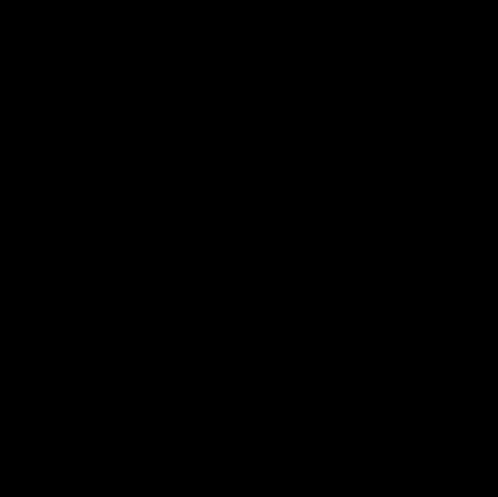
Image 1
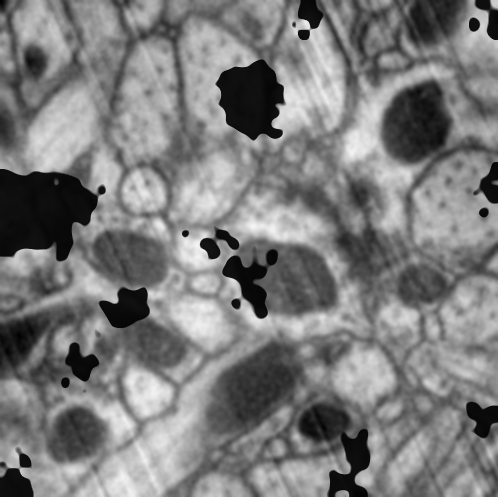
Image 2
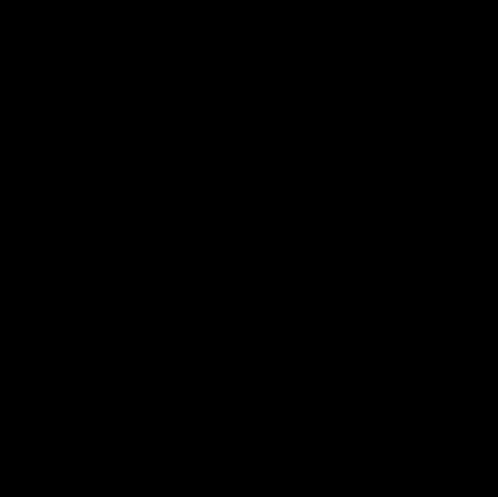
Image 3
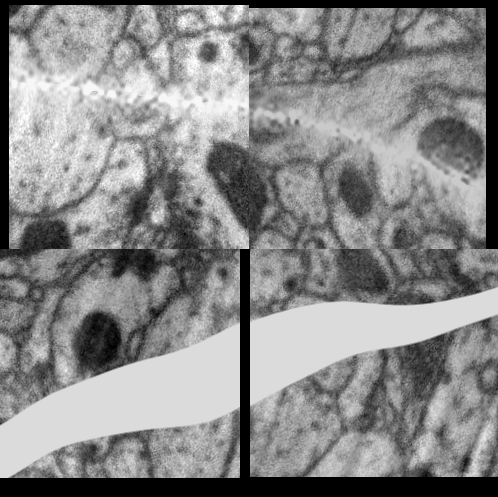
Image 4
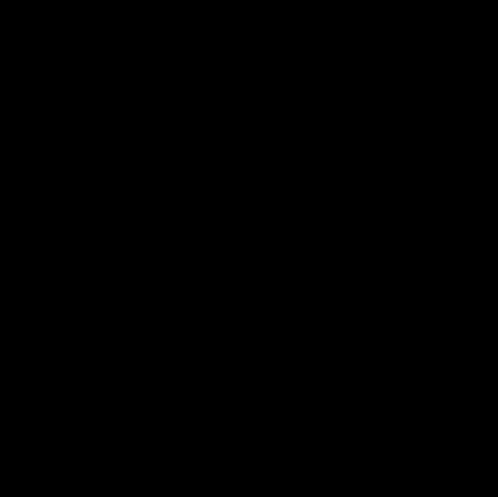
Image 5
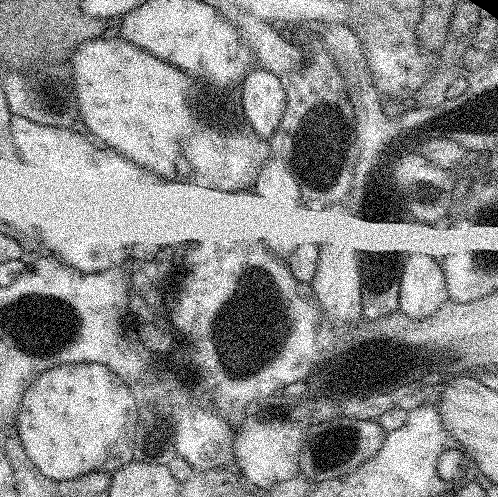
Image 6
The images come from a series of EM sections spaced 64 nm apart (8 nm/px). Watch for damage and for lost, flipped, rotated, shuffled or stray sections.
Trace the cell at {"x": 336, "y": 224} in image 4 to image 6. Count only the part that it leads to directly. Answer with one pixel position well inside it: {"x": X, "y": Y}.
{"x": 493, "y": 108}

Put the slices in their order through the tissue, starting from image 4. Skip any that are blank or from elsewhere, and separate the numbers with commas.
4, 2, 6

